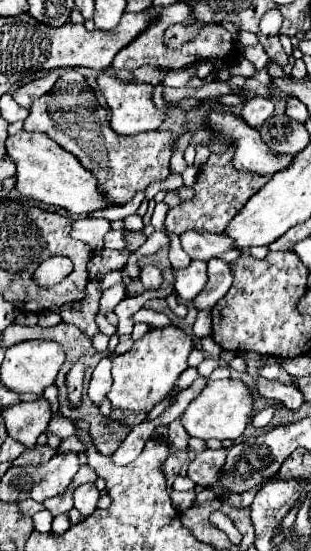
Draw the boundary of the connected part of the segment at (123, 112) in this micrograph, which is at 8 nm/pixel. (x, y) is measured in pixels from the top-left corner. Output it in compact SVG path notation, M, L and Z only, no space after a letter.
M105 70L97 76L97 84L111 108L111 128L117 134L141 134L141 132L151 132L157 130L163 120L167 118L167 110L159 110L153 104L153 86L151 84L137 84L137 82L123 82L115 76L115 72Z

